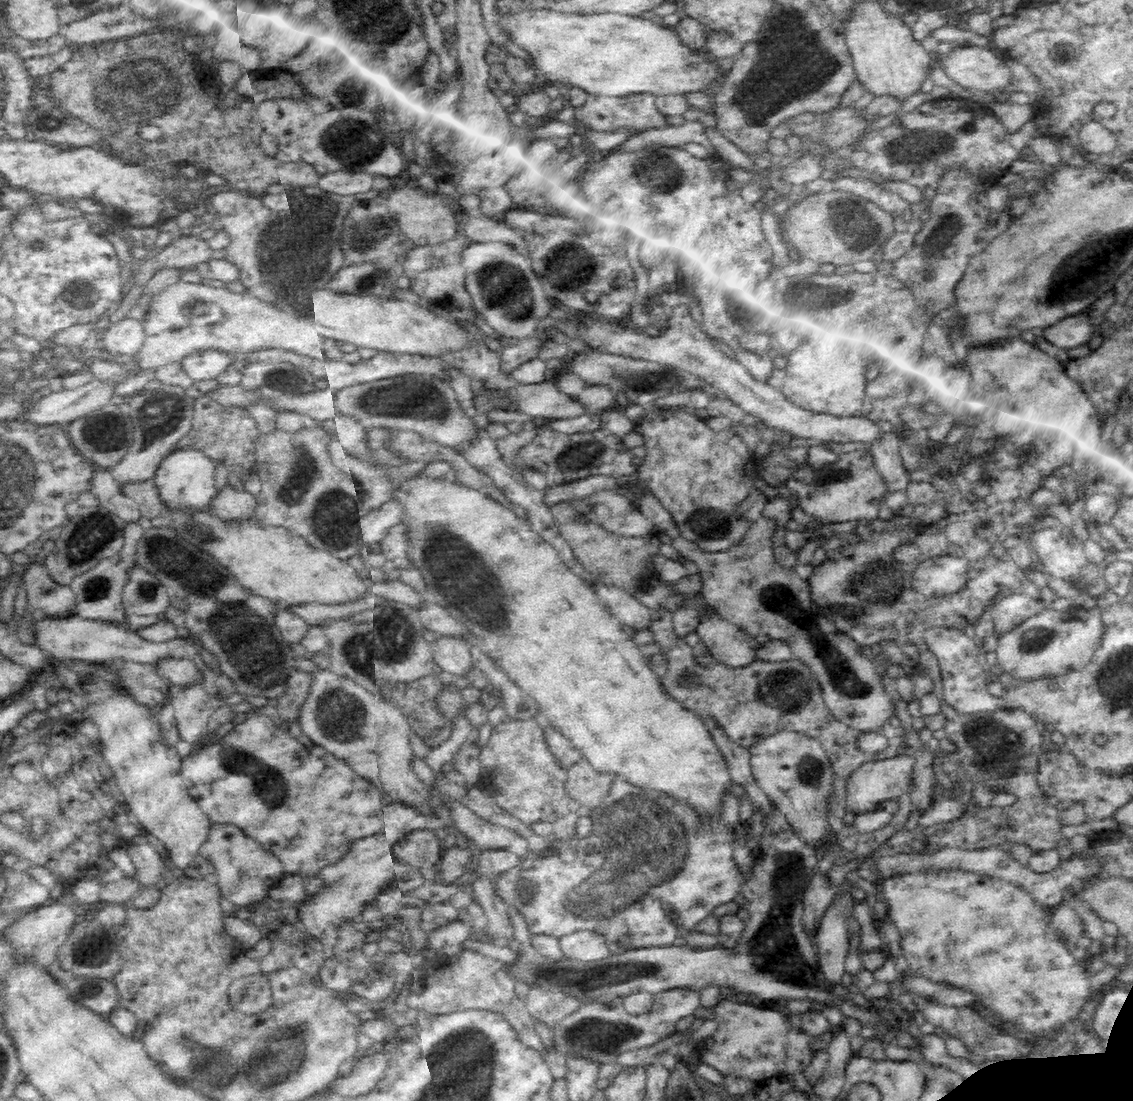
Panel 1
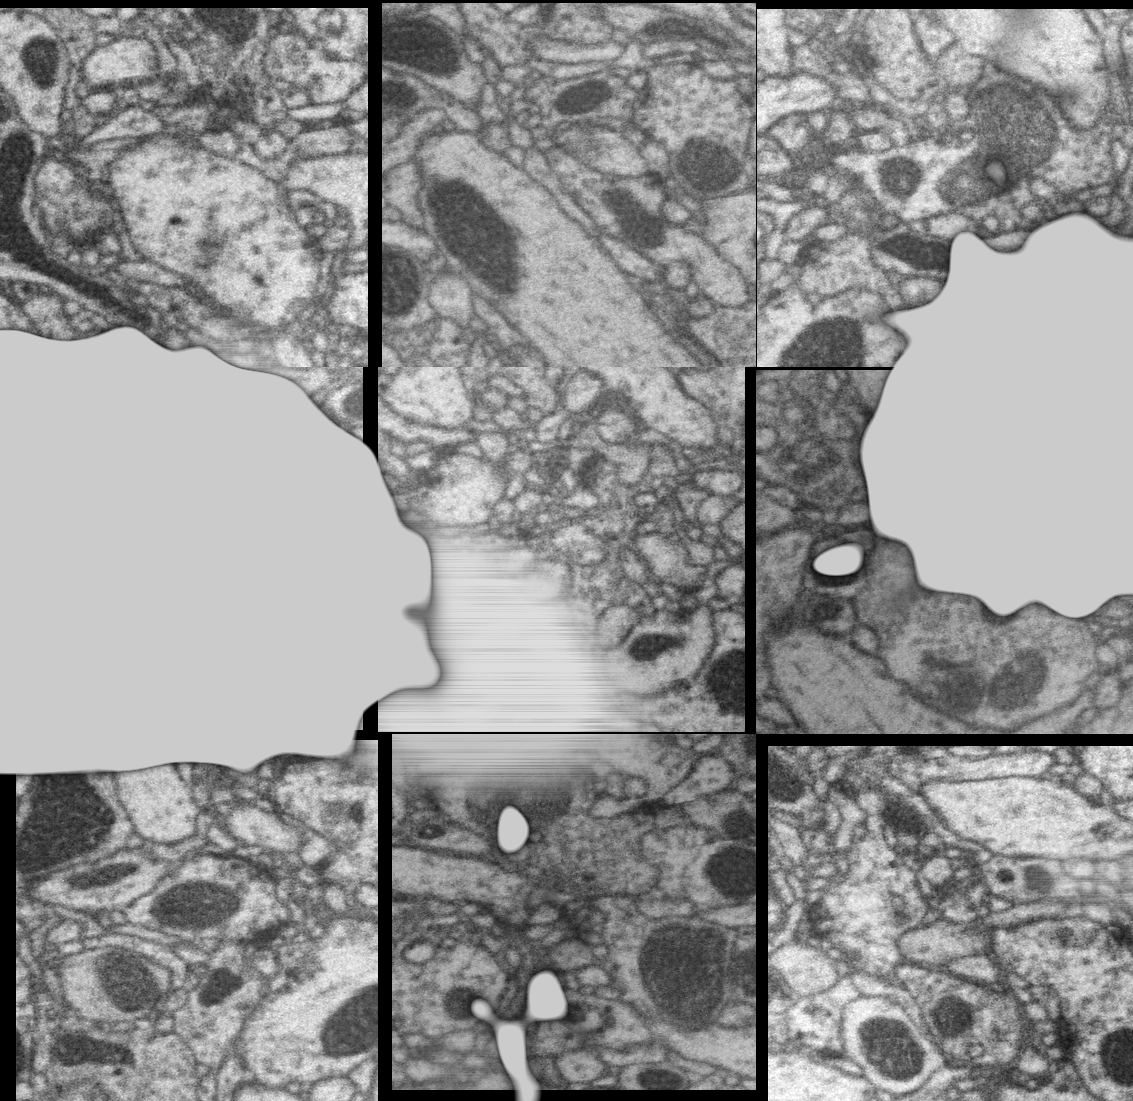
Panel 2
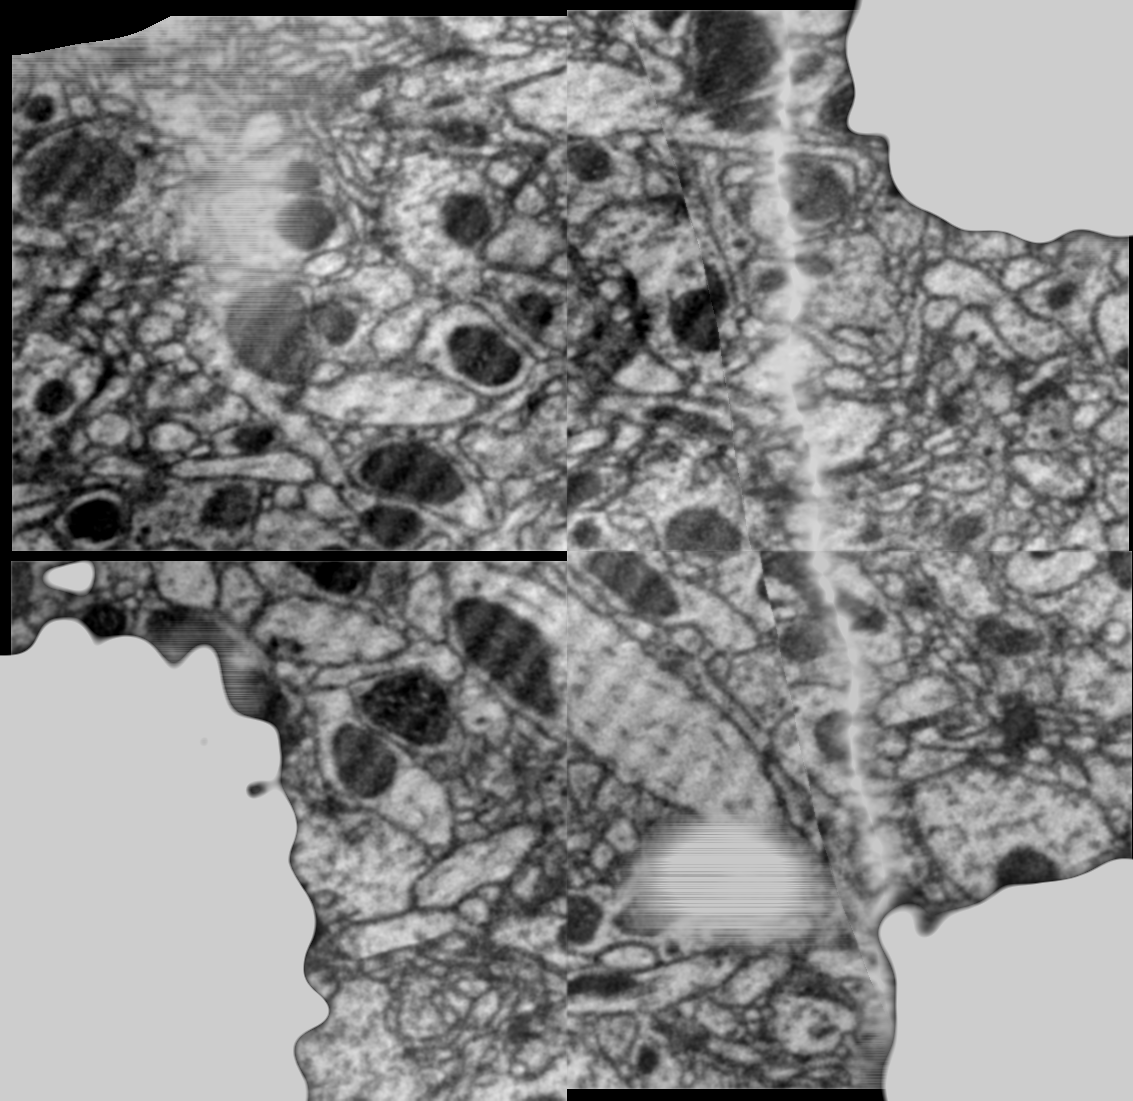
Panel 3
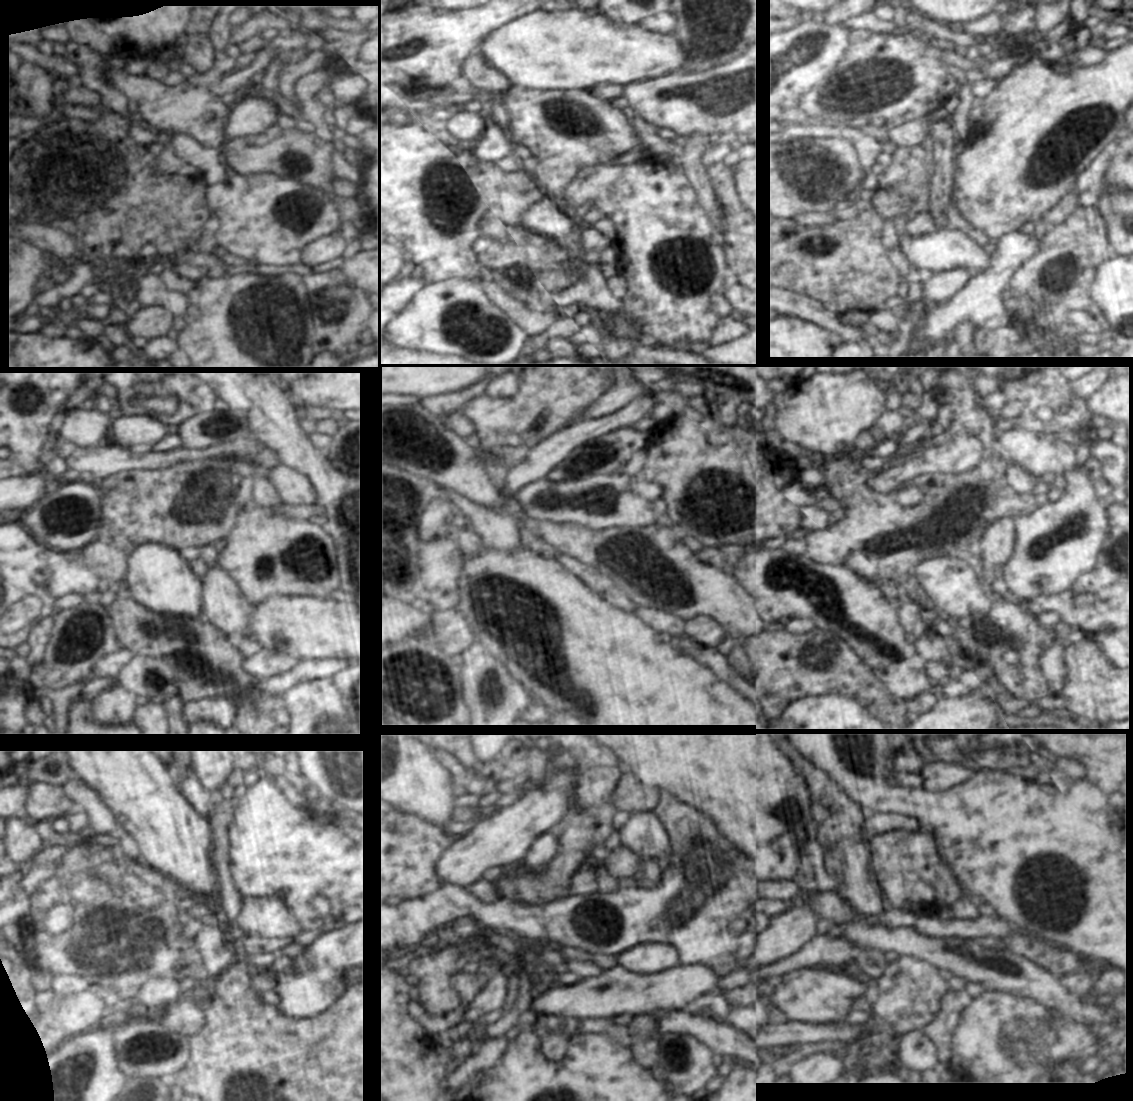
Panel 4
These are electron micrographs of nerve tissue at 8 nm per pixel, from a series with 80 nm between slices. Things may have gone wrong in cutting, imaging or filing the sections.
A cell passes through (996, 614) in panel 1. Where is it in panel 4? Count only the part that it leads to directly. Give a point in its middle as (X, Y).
(997, 543)

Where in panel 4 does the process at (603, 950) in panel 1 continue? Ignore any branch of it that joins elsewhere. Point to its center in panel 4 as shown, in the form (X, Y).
(646, 959)

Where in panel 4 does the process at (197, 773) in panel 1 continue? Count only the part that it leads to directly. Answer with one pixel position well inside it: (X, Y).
(272, 847)

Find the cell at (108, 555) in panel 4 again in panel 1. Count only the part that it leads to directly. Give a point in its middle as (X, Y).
(146, 494)

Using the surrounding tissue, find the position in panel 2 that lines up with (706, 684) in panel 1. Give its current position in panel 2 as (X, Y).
(704, 328)

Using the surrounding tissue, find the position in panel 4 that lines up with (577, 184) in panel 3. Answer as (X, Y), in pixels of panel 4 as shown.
(553, 136)

